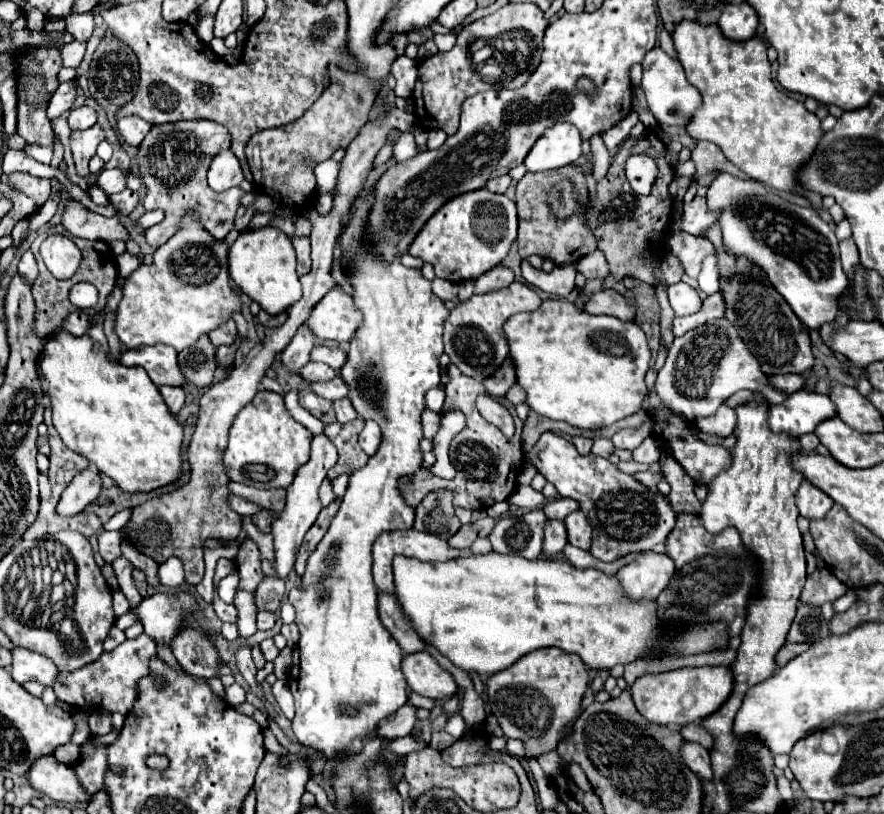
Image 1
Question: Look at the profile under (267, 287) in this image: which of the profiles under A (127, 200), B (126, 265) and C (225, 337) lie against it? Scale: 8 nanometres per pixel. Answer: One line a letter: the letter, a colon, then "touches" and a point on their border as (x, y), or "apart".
A: apart
B: apart
C: apart

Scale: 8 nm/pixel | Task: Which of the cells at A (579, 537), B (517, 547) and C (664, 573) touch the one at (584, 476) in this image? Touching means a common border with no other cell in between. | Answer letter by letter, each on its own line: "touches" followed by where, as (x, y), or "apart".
A: touches (590, 526)
B: apart
C: touches (638, 552)

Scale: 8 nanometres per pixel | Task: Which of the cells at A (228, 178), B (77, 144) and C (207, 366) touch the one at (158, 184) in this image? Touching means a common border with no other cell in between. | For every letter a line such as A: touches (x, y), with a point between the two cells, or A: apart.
A: touches (207, 172)
B: apart
C: apart

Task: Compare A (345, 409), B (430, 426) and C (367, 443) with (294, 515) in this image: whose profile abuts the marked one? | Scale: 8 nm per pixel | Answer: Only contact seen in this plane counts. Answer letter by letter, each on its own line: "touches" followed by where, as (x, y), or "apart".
A: apart
B: apart
C: apart

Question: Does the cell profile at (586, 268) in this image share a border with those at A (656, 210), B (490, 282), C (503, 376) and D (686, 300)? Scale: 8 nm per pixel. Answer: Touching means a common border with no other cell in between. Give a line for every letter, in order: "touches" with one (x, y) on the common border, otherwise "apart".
A: touches (605, 258)
B: apart
C: apart
D: apart

